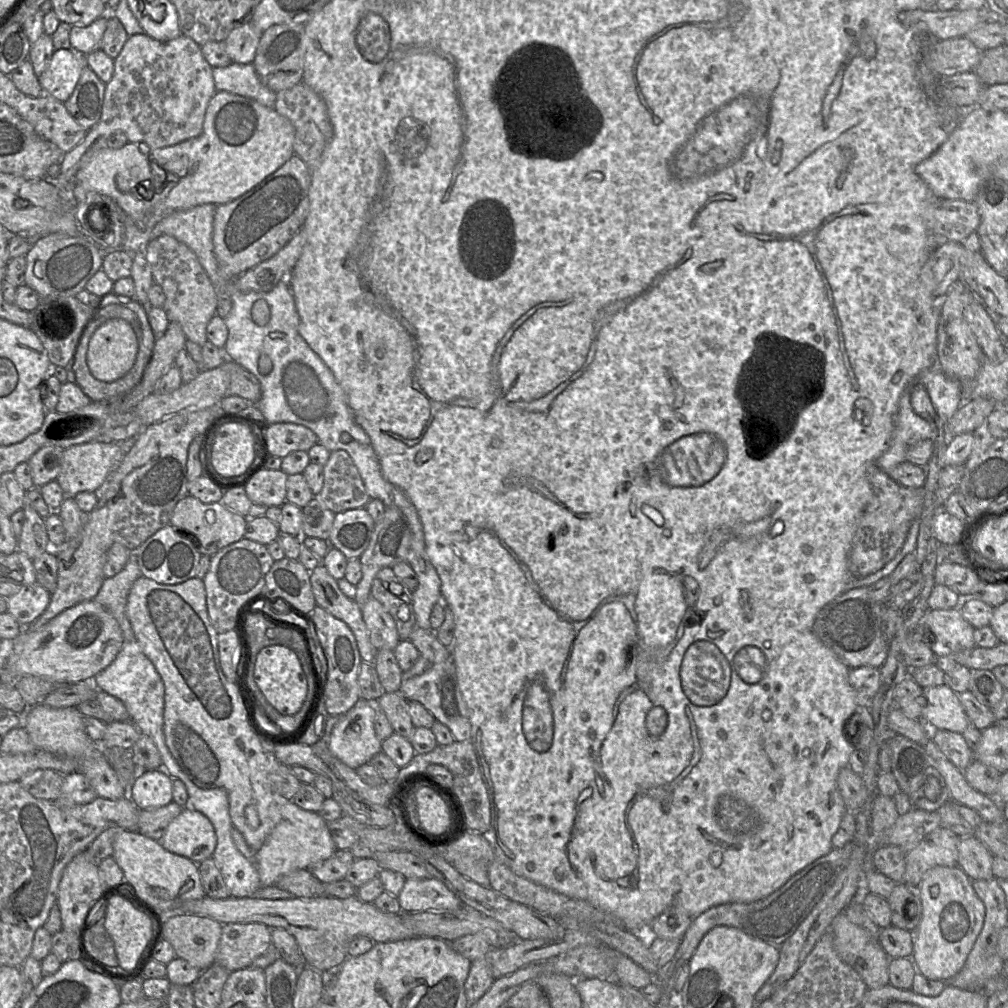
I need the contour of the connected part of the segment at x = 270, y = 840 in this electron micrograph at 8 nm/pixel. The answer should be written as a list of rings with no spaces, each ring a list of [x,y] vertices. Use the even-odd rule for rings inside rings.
[[[292,801],[282,806],[282,818],[255,853],[254,863],[262,887],[275,885],[283,875],[328,859],[336,846],[327,827],[327,822],[317,813],[304,810]]]

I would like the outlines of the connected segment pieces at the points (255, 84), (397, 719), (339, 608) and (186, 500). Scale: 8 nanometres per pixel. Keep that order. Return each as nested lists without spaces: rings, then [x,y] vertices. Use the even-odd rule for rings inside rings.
[[[231,63],[212,70],[216,91],[250,98],[263,106],[275,109],[276,93],[259,78],[252,63]]]
[[[385,692],[374,704],[386,715],[393,731],[410,741],[414,726],[408,712],[408,702],[400,692]]]
[[[320,563],[310,572],[310,583],[317,606],[343,621],[352,631],[361,660],[373,663],[377,650],[372,645],[362,616],[362,610],[354,599],[349,599],[340,590],[337,580]]]
[[[188,494],[175,505],[170,525],[185,535],[192,533],[195,536],[192,541],[200,554],[213,556],[222,548],[244,538],[247,521],[244,516],[231,511],[221,502],[206,504]]]

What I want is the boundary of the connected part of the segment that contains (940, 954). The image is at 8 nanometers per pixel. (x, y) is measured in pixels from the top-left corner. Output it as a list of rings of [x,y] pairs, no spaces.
[[[936,866],[928,870],[916,888],[922,916],[913,933],[912,961],[917,971],[929,980],[944,981],[954,977],[964,966],[968,954],[982,930],[985,907],[972,888],[972,880],[958,867]]]

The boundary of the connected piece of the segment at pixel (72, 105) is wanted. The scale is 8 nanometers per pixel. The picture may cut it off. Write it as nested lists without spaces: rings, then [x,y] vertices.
[[[88,65],[82,67],[76,87],[64,105],[75,121],[90,130],[100,119],[105,84]]]

